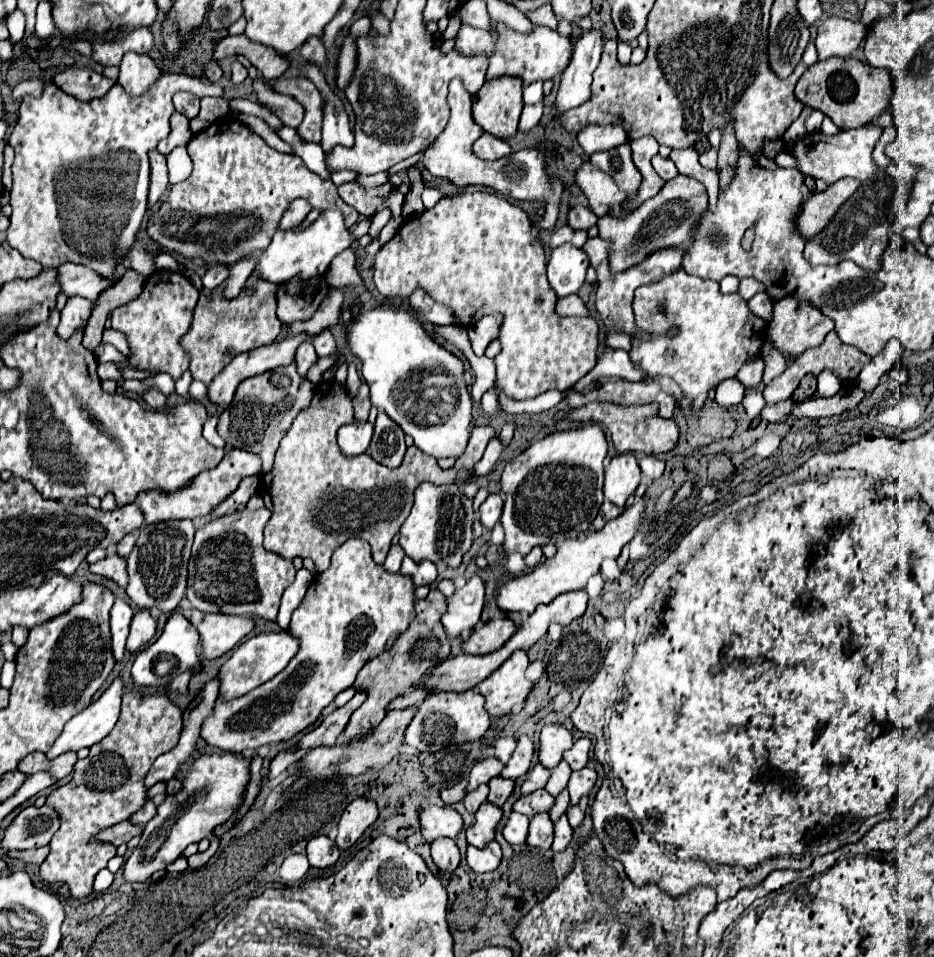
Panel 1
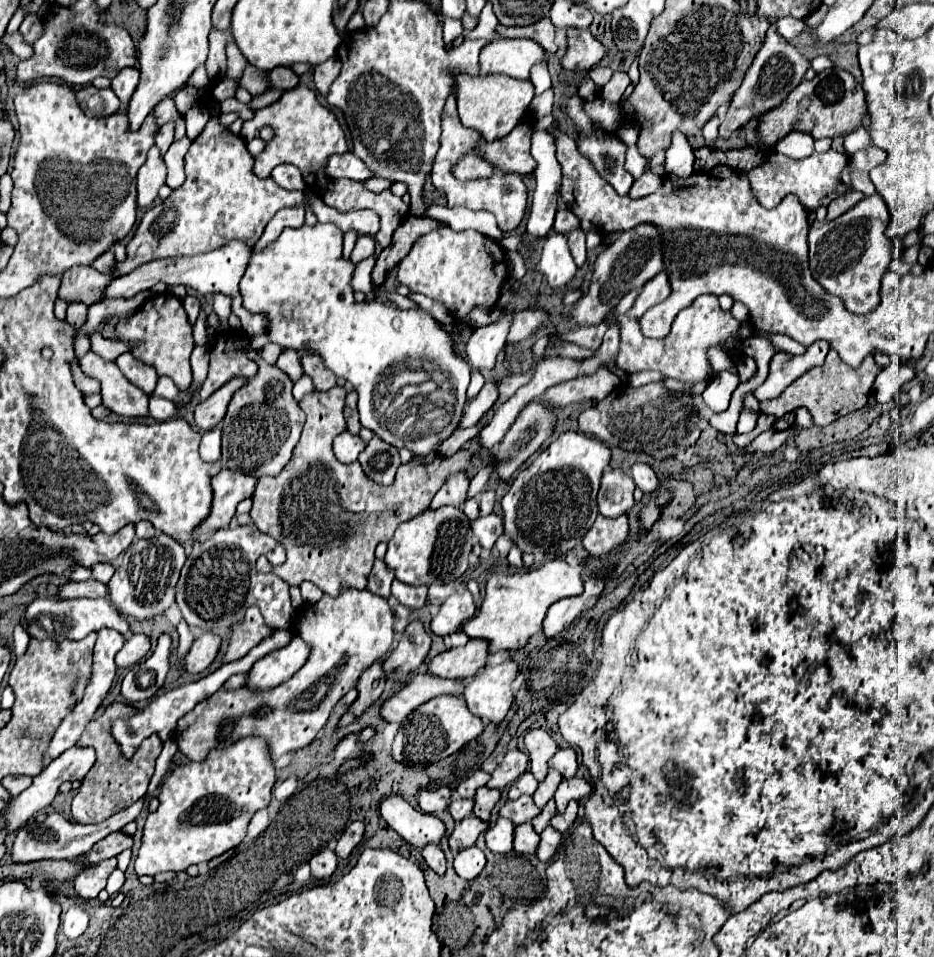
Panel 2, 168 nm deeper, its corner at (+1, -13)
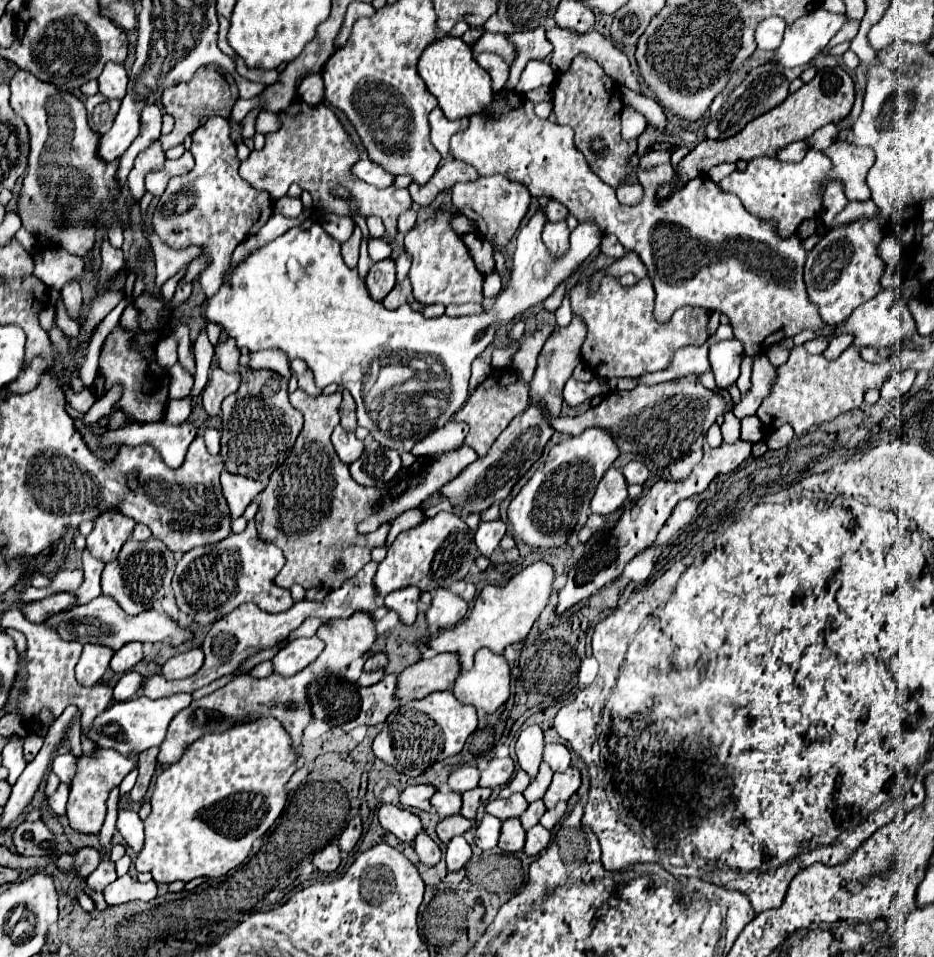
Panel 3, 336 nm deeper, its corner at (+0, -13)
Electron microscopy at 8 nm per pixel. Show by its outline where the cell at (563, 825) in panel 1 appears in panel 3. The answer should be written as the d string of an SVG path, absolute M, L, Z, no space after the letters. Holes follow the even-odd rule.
M534 825L532 829L526 831L526 845L524 845L524 853L526 855L538 855L542 849L546 849L546 845L550 843L552 835L548 829L544 829L542 825Z

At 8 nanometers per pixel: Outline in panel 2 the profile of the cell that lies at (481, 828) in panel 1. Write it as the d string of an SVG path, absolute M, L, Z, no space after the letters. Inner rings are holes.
M467 817L463 819L455 831L451 833L449 837L449 847L453 849L453 853L459 853L461 849L467 849L467 847L473 847L477 843L477 837L481 833L485 833L489 829L489 823L481 821L479 817Z

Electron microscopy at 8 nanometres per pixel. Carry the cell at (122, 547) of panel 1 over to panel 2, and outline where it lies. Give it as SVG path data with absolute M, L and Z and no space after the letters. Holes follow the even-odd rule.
M101 563L101 565L93 567L93 579L103 581L103 583L107 583L113 577L113 573L115 573L115 565L113 563Z

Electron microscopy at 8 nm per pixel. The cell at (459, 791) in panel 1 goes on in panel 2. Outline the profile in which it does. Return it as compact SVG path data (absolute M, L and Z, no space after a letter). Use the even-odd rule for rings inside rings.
M439 787L435 791L429 791L429 789L419 791L419 805L425 813L447 811L449 803L451 803L451 789L449 787Z

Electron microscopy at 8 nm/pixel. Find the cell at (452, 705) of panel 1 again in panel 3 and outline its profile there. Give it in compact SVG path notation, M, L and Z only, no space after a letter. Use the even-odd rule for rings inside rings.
M452 691L430 693L422 699L402 703L398 709L394 709L394 713L390 713L386 719L384 729L376 735L372 749L378 759L386 761L396 771L408 777L416 777L424 773L420 769L428 769L434 761L442 761L450 755L460 753L468 735L474 733L476 725L476 709L462 705L452 697Z

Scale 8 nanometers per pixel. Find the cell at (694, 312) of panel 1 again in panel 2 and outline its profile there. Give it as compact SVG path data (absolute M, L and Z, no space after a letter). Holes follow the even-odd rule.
M661 271L657 277L653 277L651 281L645 283L645 287L641 289L633 307L625 315L617 317L617 321L621 325L621 347L619 347L617 365L619 365L619 369L623 369L629 375L639 373L639 371L661 371L665 377L673 377L673 379L679 379L679 381L691 383L691 385L695 385L699 381L709 381L713 375L713 367L709 363L707 349L723 345L723 349L729 353L729 357L739 357L743 353L743 339L737 337L741 323L729 311L723 311L719 307L715 295L705 293L705 295L697 297L689 307L685 307L675 317L671 333L665 339L647 339L641 333L639 317L647 309L660 303L660 300L666 299L670 292L669 273Z

